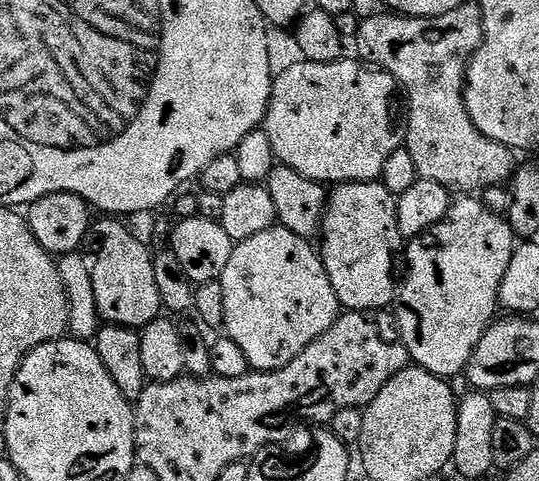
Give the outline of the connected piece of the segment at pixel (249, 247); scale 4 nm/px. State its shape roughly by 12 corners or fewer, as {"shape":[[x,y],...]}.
{"shape":[[267,229],[218,278],[223,332],[265,373],[342,312],[312,241]]}

